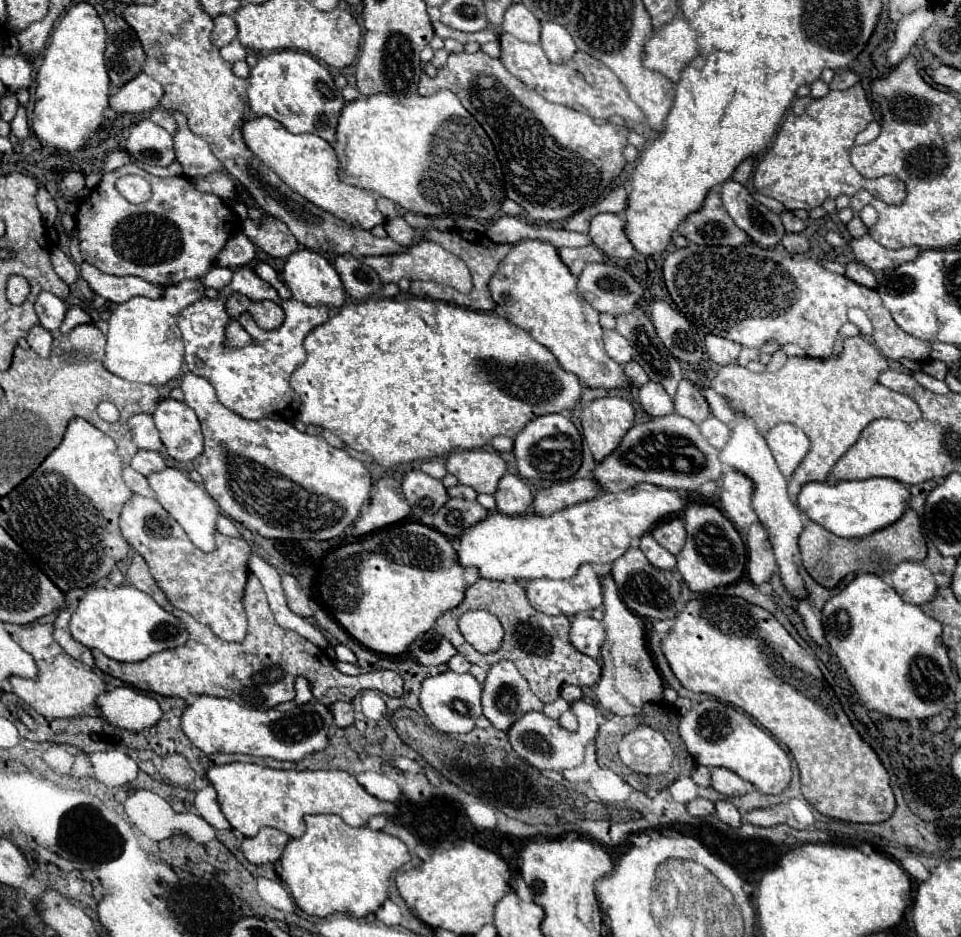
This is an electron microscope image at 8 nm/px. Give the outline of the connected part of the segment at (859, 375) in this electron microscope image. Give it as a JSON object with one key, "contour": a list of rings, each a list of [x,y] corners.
{"contour":[[[850,336],[850,338],[844,338],[840,356],[788,358],[786,364],[778,372],[762,372],[762,374],[752,374],[744,366],[728,364],[728,366],[722,366],[718,370],[718,374],[714,376],[710,386],[720,396],[724,396],[728,400],[728,404],[736,412],[742,412],[742,414],[750,416],[756,422],[756,428],[758,428],[758,432],[762,436],[766,436],[772,430],[772,426],[776,426],[780,422],[798,424],[806,432],[806,436],[812,442],[810,452],[808,452],[806,460],[798,466],[798,470],[792,474],[790,484],[788,484],[790,500],[796,504],[796,498],[798,498],[798,492],[802,490],[802,486],[806,482],[826,482],[826,476],[832,470],[832,466],[858,440],[860,432],[872,420],[876,420],[876,418],[894,418],[894,420],[902,420],[902,422],[914,422],[914,420],[920,418],[920,408],[908,394],[890,390],[890,388],[886,388],[886,386],[882,386],[878,382],[880,374],[886,368],[888,368],[888,360],[882,356],[882,352],[878,352],[878,348],[870,340],[866,340],[864,336]]]}

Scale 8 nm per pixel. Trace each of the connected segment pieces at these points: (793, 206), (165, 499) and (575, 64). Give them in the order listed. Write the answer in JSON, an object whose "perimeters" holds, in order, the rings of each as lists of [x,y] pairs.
{"perimeters":[[[[860,84],[848,88],[848,90],[830,90],[824,98],[814,100],[804,114],[796,116],[790,114],[784,124],[780,126],[780,132],[776,134],[776,140],[772,144],[772,148],[764,154],[764,158],[758,162],[756,170],[754,170],[754,188],[764,194],[770,196],[778,202],[782,202],[786,206],[786,210],[812,210],[818,208],[826,198],[836,198],[838,194],[846,194],[852,196],[858,190],[868,190],[874,198],[882,200],[888,206],[900,206],[906,200],[906,184],[896,178],[896,176],[882,176],[882,178],[866,178],[866,188],[864,188],[864,178],[854,170],[852,162],[850,162],[850,148],[854,146],[854,138],[858,132],[862,132],[870,122],[872,122],[872,108],[868,102],[868,95]]],[[[164,468],[160,472],[152,472],[148,476],[150,488],[156,492],[158,502],[164,506],[164,510],[186,530],[190,540],[204,552],[214,550],[214,532],[216,532],[216,518],[218,518],[218,504],[216,500],[194,480],[190,480],[188,474],[180,472],[178,468]]],[[[500,34],[500,48],[502,48],[502,64],[510,74],[520,78],[526,86],[532,86],[538,94],[554,104],[568,106],[572,110],[584,112],[592,118],[610,118],[622,116],[626,124],[632,128],[640,120],[640,108],[630,100],[628,92],[624,90],[618,76],[606,68],[600,60],[586,52],[576,52],[568,64],[552,64],[546,54],[542,52],[540,44],[528,44],[514,40],[508,34]]]]}

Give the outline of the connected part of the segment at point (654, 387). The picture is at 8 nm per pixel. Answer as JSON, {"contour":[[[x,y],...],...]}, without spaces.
{"contour":[[[646,382],[640,390],[638,390],[638,400],[642,404],[642,408],[650,414],[650,416],[666,416],[670,412],[674,412],[674,402],[668,396],[668,392],[664,390],[662,384],[658,382]]]}

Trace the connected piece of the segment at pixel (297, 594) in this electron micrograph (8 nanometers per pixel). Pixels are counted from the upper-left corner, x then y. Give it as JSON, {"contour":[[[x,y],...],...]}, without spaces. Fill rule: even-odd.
{"contour":[[[284,574],[282,576],[282,588],[284,588],[284,594],[286,594],[286,600],[288,600],[288,608],[298,614],[298,616],[312,616],[312,610],[310,610],[310,604],[308,604],[308,596],[306,592],[300,588],[298,580],[290,574]]]}

